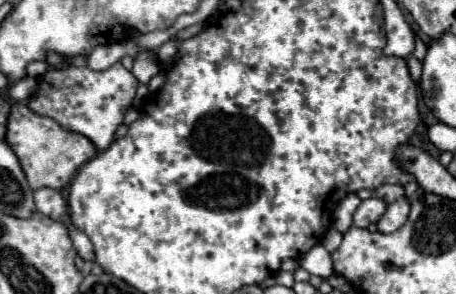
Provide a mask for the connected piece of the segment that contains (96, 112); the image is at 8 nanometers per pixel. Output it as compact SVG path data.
M49 51L45 61L49 69L39 81L47 83L39 83L37 95L29 99L27 107L37 115L55 119L63 129L73 129L75 133L85 135L99 151L107 149L133 103L139 81L121 63L115 63L105 71L93 71L87 67L87 57L69 57L55 51Z

